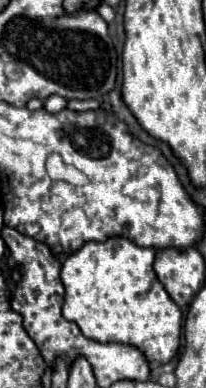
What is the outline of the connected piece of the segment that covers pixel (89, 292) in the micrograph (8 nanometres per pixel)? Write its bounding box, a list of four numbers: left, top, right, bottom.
[61,237,181,363]

